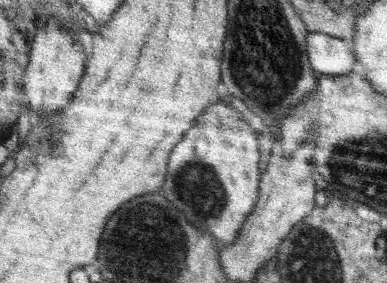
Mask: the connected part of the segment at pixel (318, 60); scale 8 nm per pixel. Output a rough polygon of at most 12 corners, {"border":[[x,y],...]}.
{"border":[[308,33],[317,76],[347,75],[358,62],[349,41]]}

